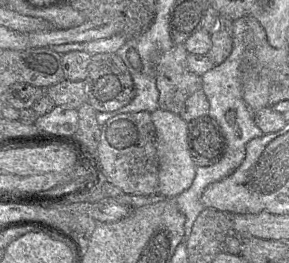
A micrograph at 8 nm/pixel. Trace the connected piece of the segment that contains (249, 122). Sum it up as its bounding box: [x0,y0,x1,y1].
[173,17,264,242]

